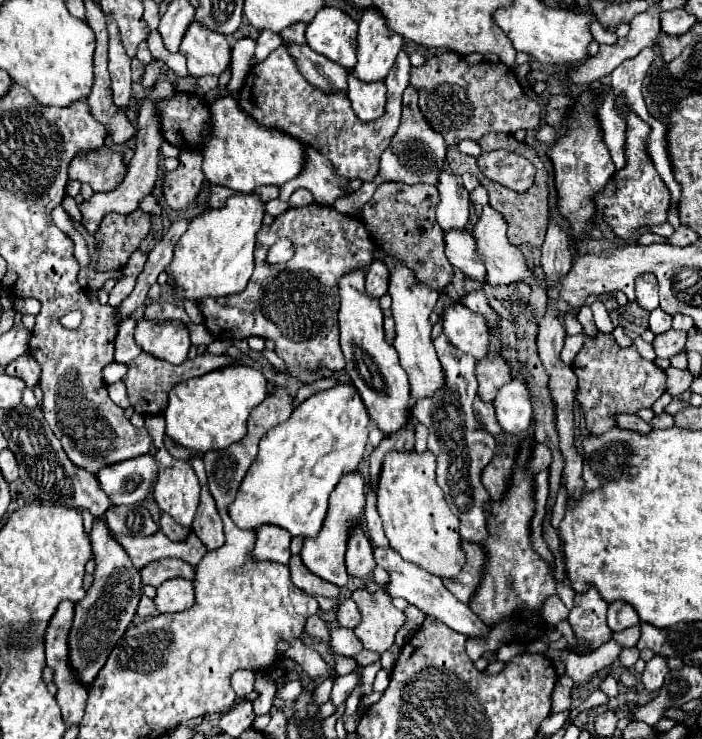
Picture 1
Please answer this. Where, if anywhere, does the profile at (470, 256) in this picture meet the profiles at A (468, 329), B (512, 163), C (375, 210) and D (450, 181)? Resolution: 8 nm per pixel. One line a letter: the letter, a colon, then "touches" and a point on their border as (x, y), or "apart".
A: apart
B: apart
C: touches (444, 250)
D: touches (454, 228)

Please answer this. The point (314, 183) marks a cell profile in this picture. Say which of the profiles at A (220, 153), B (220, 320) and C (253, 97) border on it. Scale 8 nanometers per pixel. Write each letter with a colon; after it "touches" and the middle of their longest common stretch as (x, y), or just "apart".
A: touches (301, 167)
B: touches (323, 204)
C: touches (327, 158)

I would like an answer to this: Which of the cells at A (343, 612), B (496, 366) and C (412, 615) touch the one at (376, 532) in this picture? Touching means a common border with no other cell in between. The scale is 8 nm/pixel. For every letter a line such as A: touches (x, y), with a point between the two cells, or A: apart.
A: apart
B: apart
C: apart

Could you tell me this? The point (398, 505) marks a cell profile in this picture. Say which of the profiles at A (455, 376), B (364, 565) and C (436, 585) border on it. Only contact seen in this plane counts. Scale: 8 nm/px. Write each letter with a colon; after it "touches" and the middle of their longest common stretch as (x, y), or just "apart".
A: touches (444, 494)
B: apart
C: touches (413, 562)

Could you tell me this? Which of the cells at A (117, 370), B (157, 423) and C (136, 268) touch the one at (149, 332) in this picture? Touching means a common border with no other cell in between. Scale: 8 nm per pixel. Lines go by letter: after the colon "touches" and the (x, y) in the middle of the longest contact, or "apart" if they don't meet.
A: apart
B: apart
C: apart

